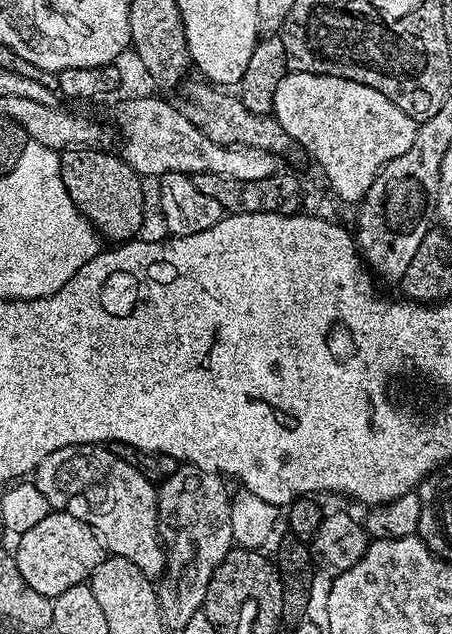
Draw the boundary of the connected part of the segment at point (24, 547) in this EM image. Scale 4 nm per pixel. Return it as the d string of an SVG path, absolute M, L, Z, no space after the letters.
M72 511L46 512L40 523L35 523L31 531L20 534L16 541L19 575L23 575L28 586L39 591L39 595L52 598L63 595L67 587L86 584L103 556L101 538L90 525L75 519Z

